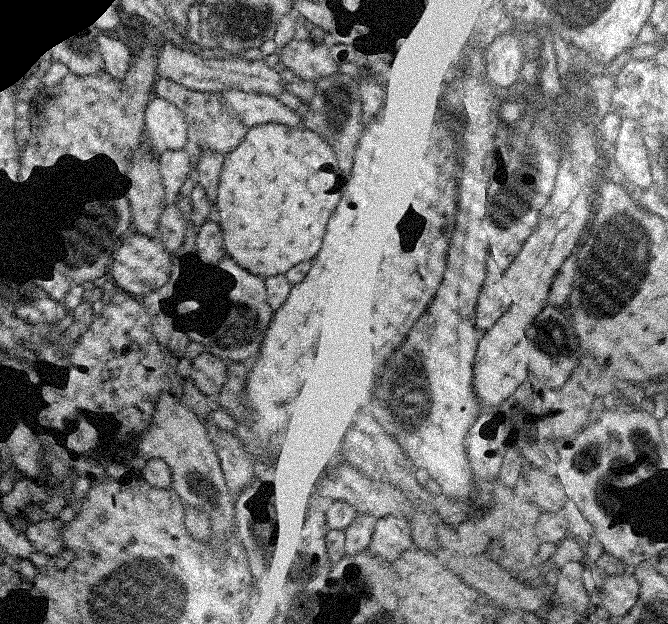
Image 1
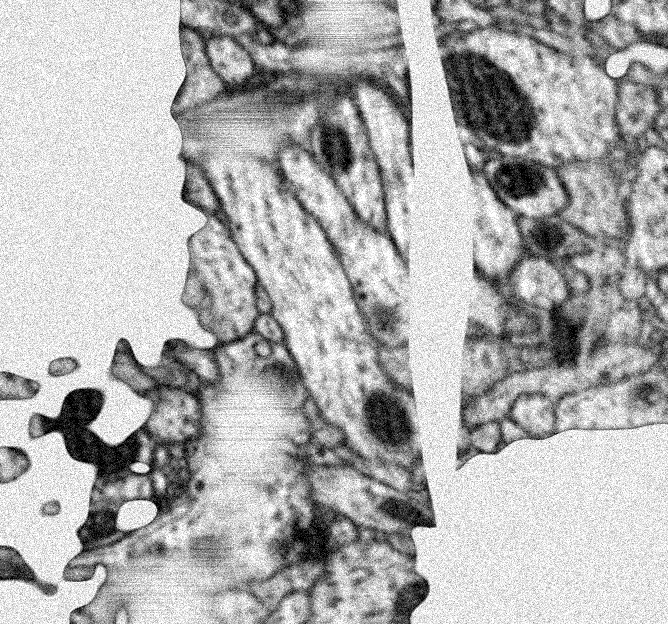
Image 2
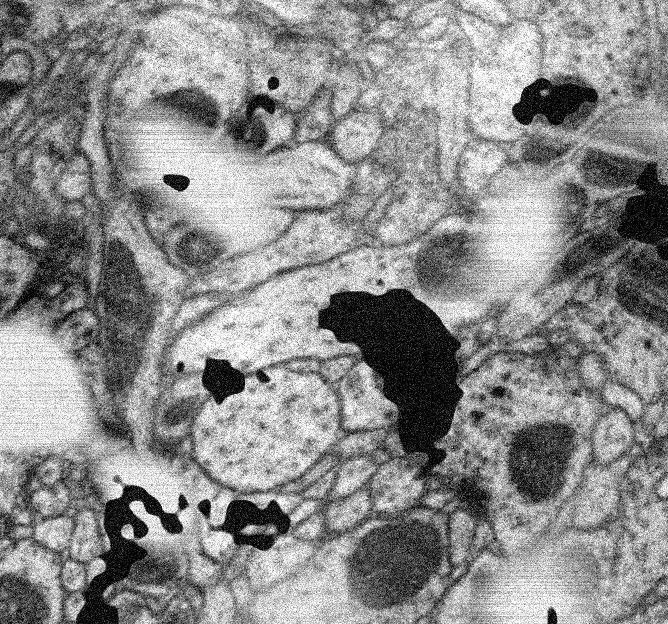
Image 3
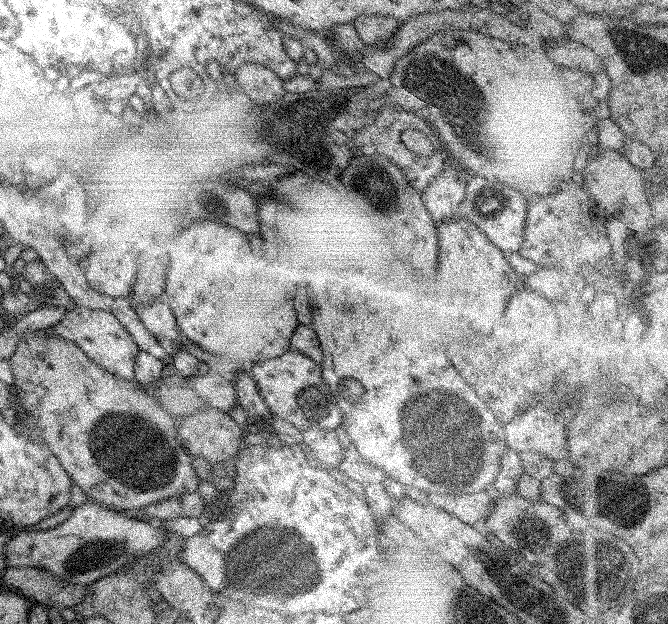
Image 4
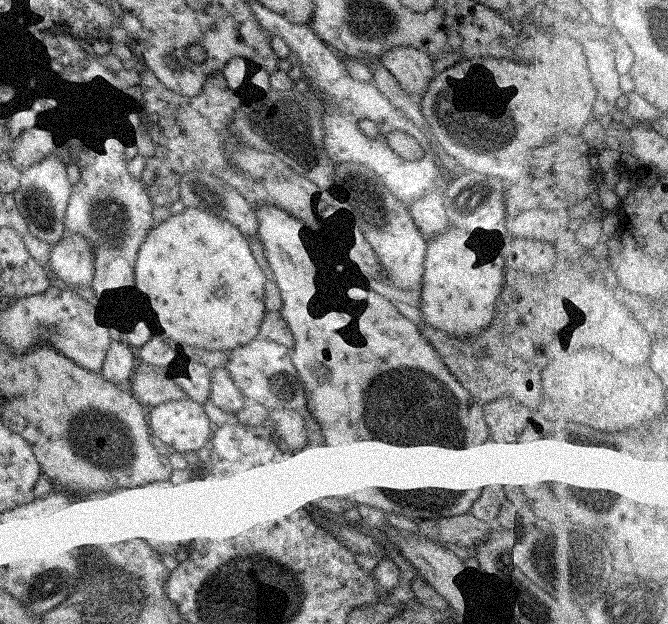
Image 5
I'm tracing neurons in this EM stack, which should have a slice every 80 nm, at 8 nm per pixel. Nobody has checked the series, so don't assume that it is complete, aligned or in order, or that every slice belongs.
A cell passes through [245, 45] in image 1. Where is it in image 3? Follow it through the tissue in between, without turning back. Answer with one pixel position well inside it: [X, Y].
[151, 562]

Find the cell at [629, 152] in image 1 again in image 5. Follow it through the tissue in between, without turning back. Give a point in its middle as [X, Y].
[412, 70]

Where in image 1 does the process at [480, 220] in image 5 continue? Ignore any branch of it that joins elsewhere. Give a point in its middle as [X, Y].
[549, 342]

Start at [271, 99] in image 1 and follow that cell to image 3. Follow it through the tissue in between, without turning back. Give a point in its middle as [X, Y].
[215, 507]

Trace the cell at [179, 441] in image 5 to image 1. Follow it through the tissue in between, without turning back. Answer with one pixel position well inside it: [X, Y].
[141, 263]

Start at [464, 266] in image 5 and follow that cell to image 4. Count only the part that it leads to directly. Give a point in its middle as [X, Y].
[474, 281]

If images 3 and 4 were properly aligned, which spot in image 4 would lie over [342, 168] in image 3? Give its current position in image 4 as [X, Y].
[485, 298]

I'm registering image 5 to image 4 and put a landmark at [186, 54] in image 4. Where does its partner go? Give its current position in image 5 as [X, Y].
[173, 32]

